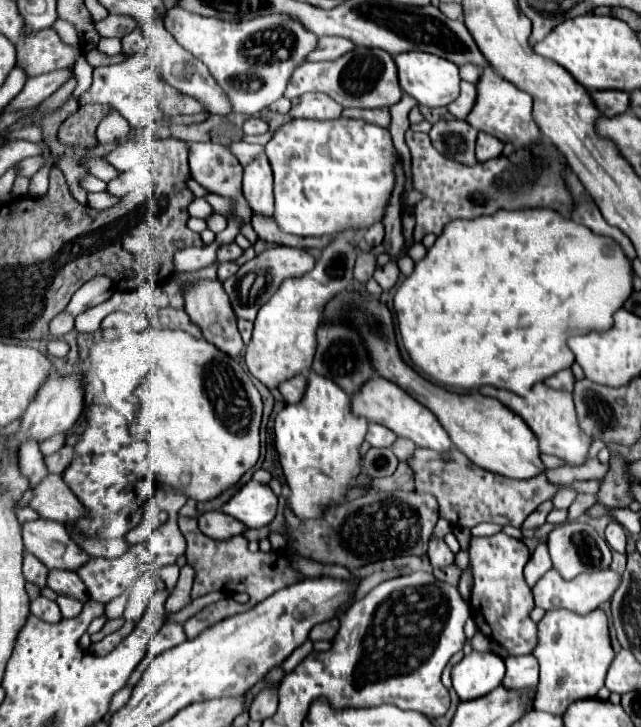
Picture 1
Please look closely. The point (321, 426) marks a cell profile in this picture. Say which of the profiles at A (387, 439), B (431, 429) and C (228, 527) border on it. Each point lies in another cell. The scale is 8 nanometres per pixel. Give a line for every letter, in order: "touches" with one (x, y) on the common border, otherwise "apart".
A: touches (366, 430)
B: touches (356, 414)
C: apart

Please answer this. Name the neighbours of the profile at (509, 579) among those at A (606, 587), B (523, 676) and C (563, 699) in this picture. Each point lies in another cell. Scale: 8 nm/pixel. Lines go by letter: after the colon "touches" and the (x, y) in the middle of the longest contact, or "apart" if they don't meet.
A: touches (532, 596)
B: touches (520, 655)
C: touches (536, 638)

